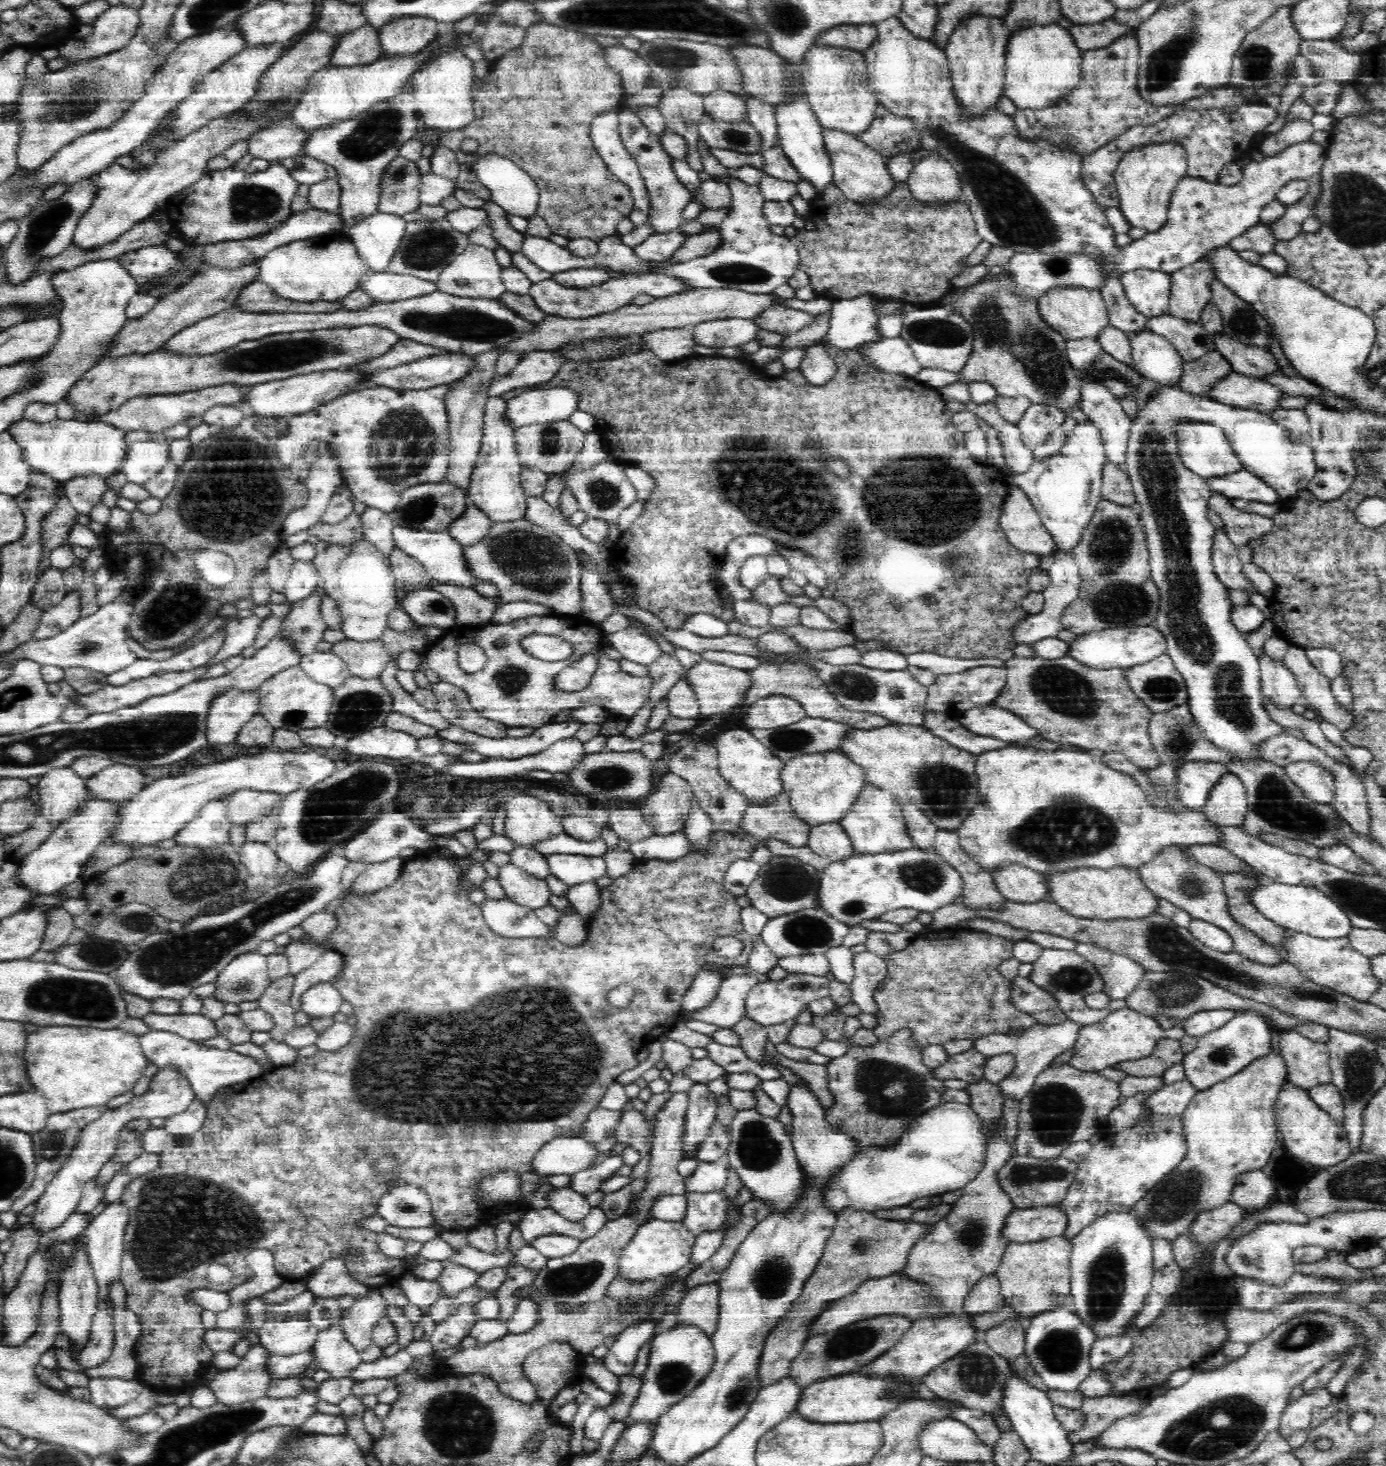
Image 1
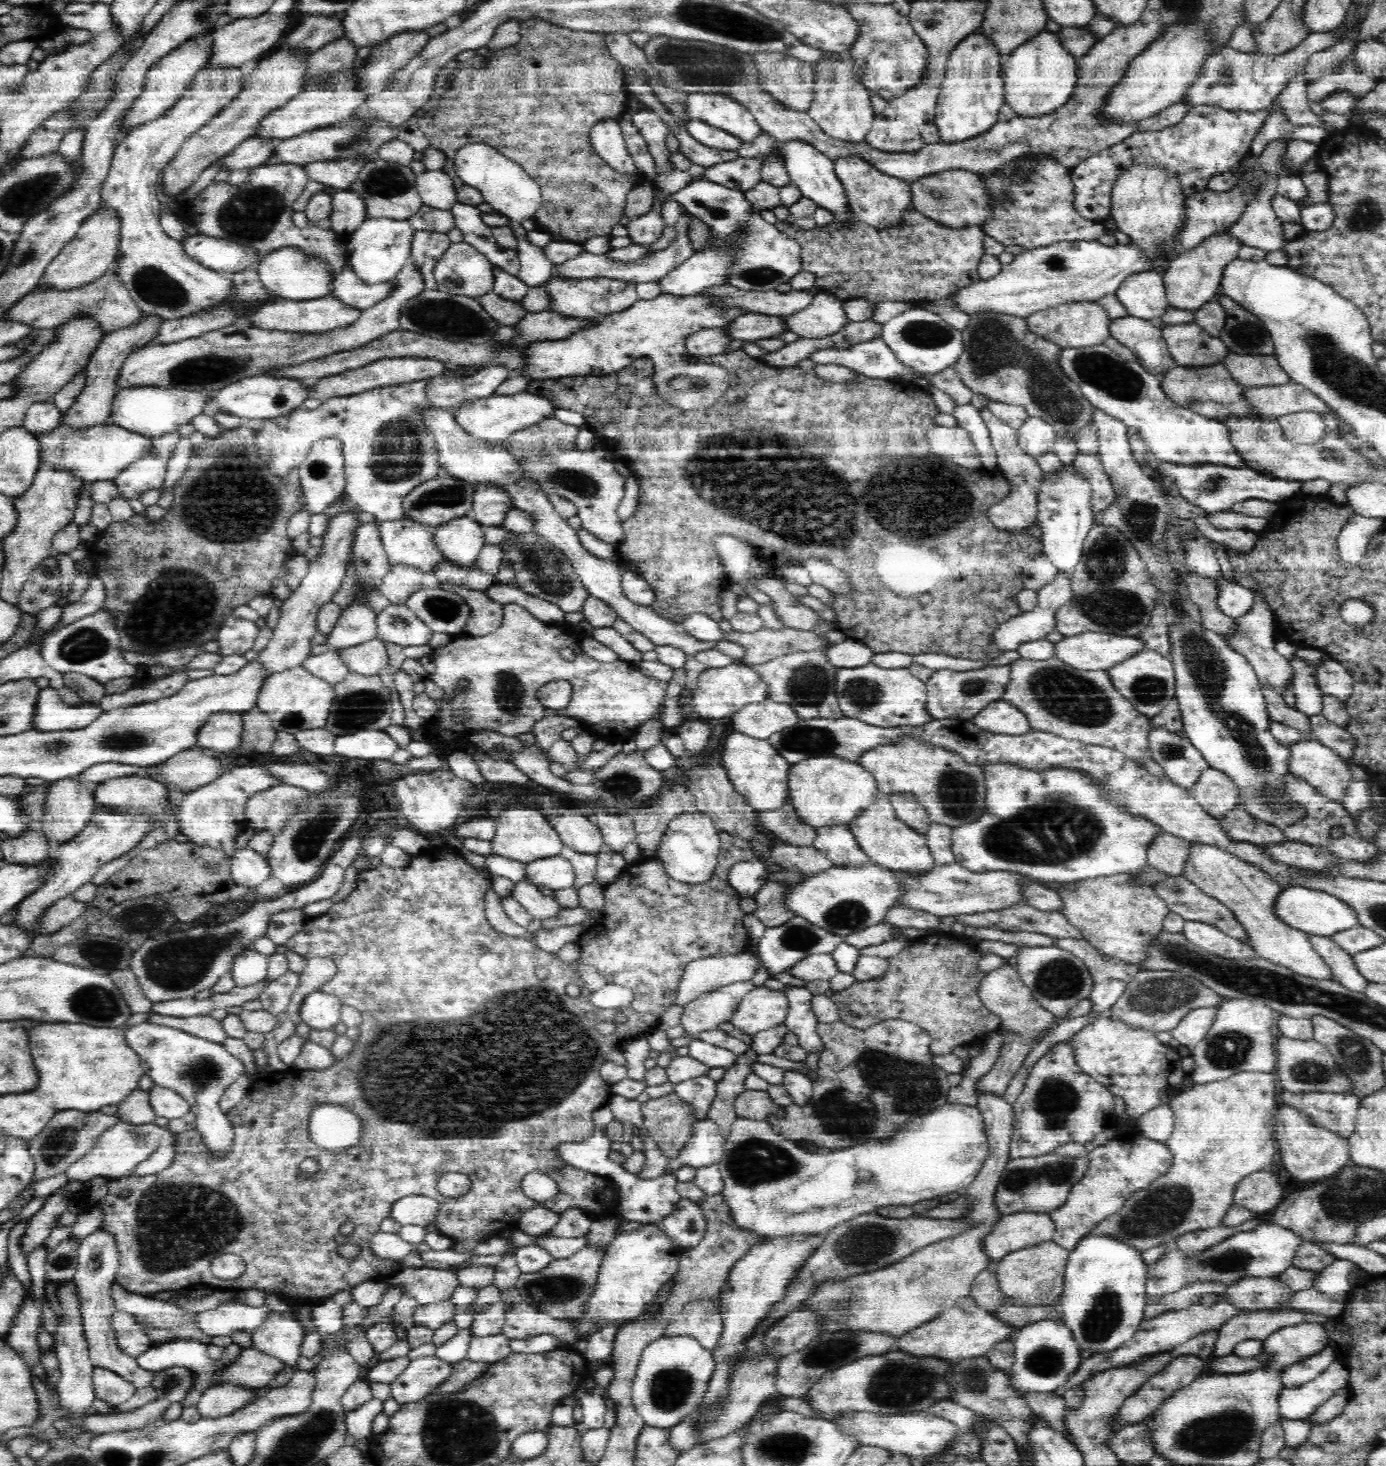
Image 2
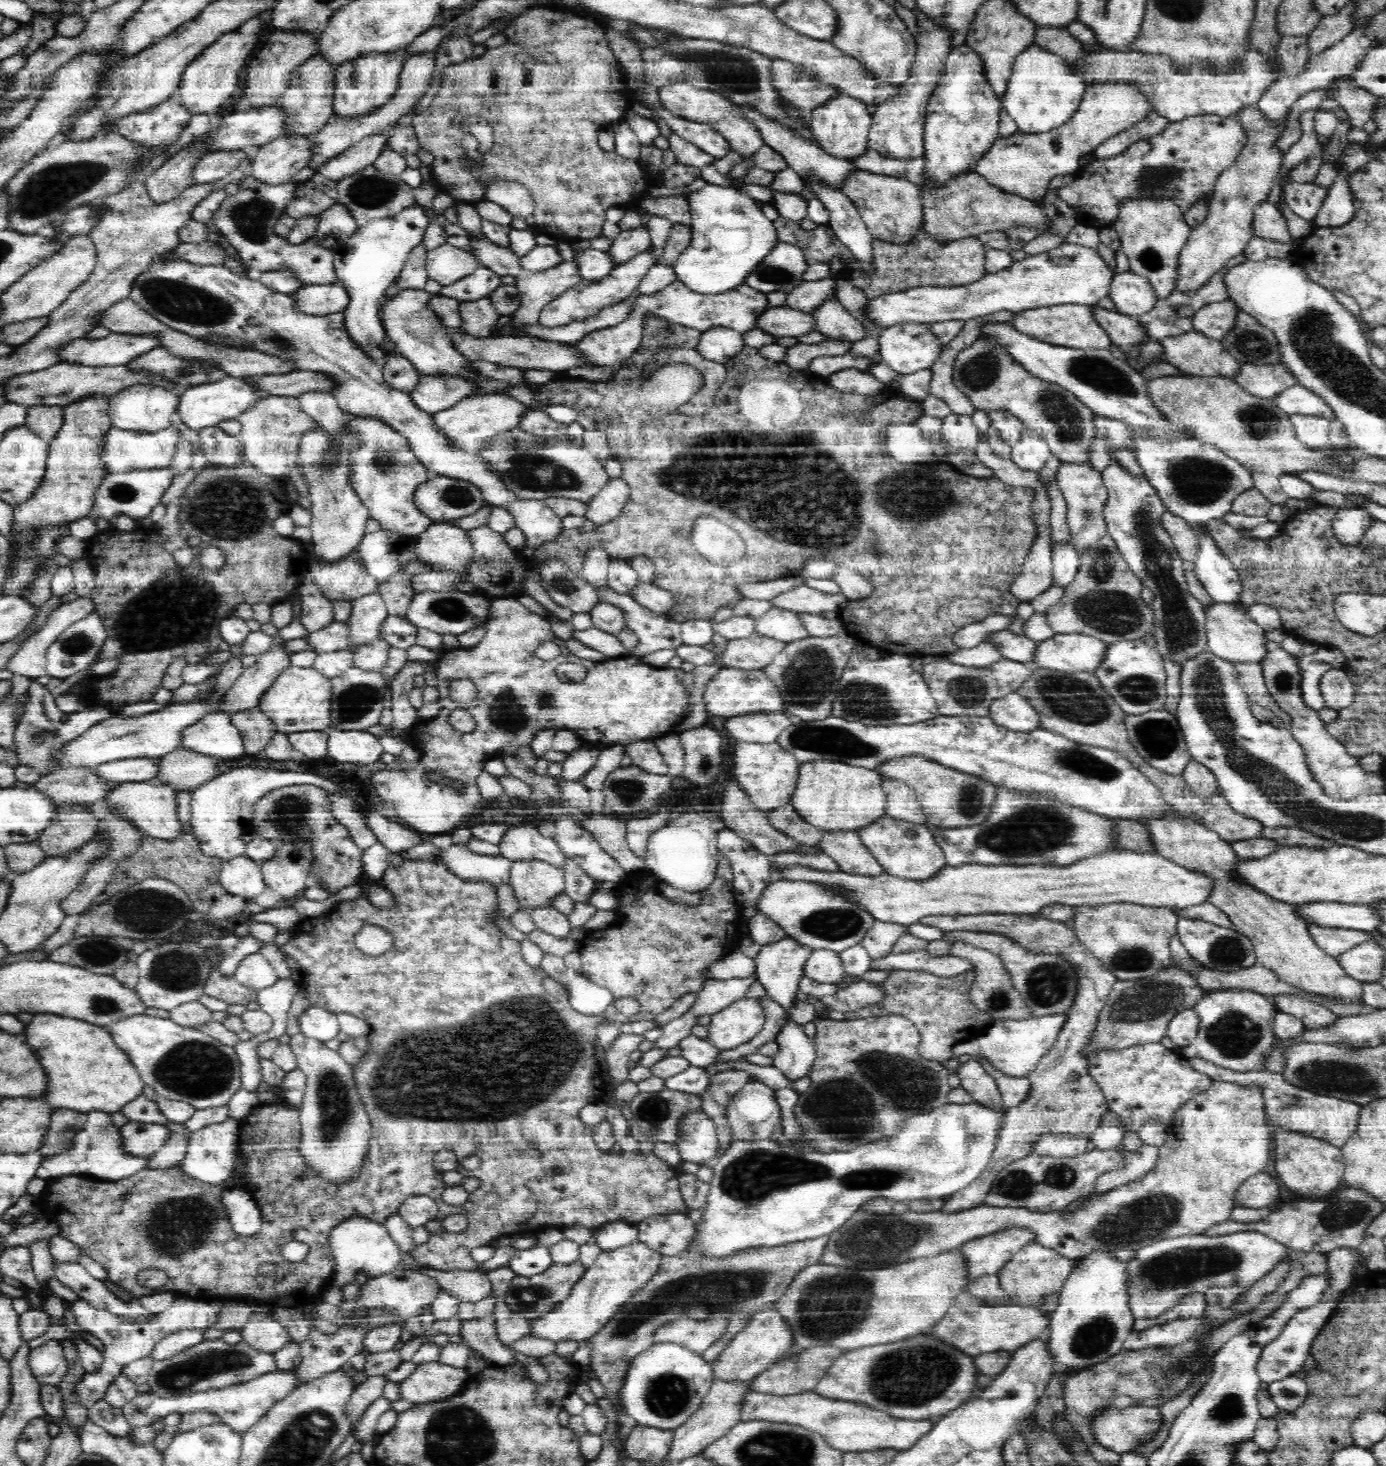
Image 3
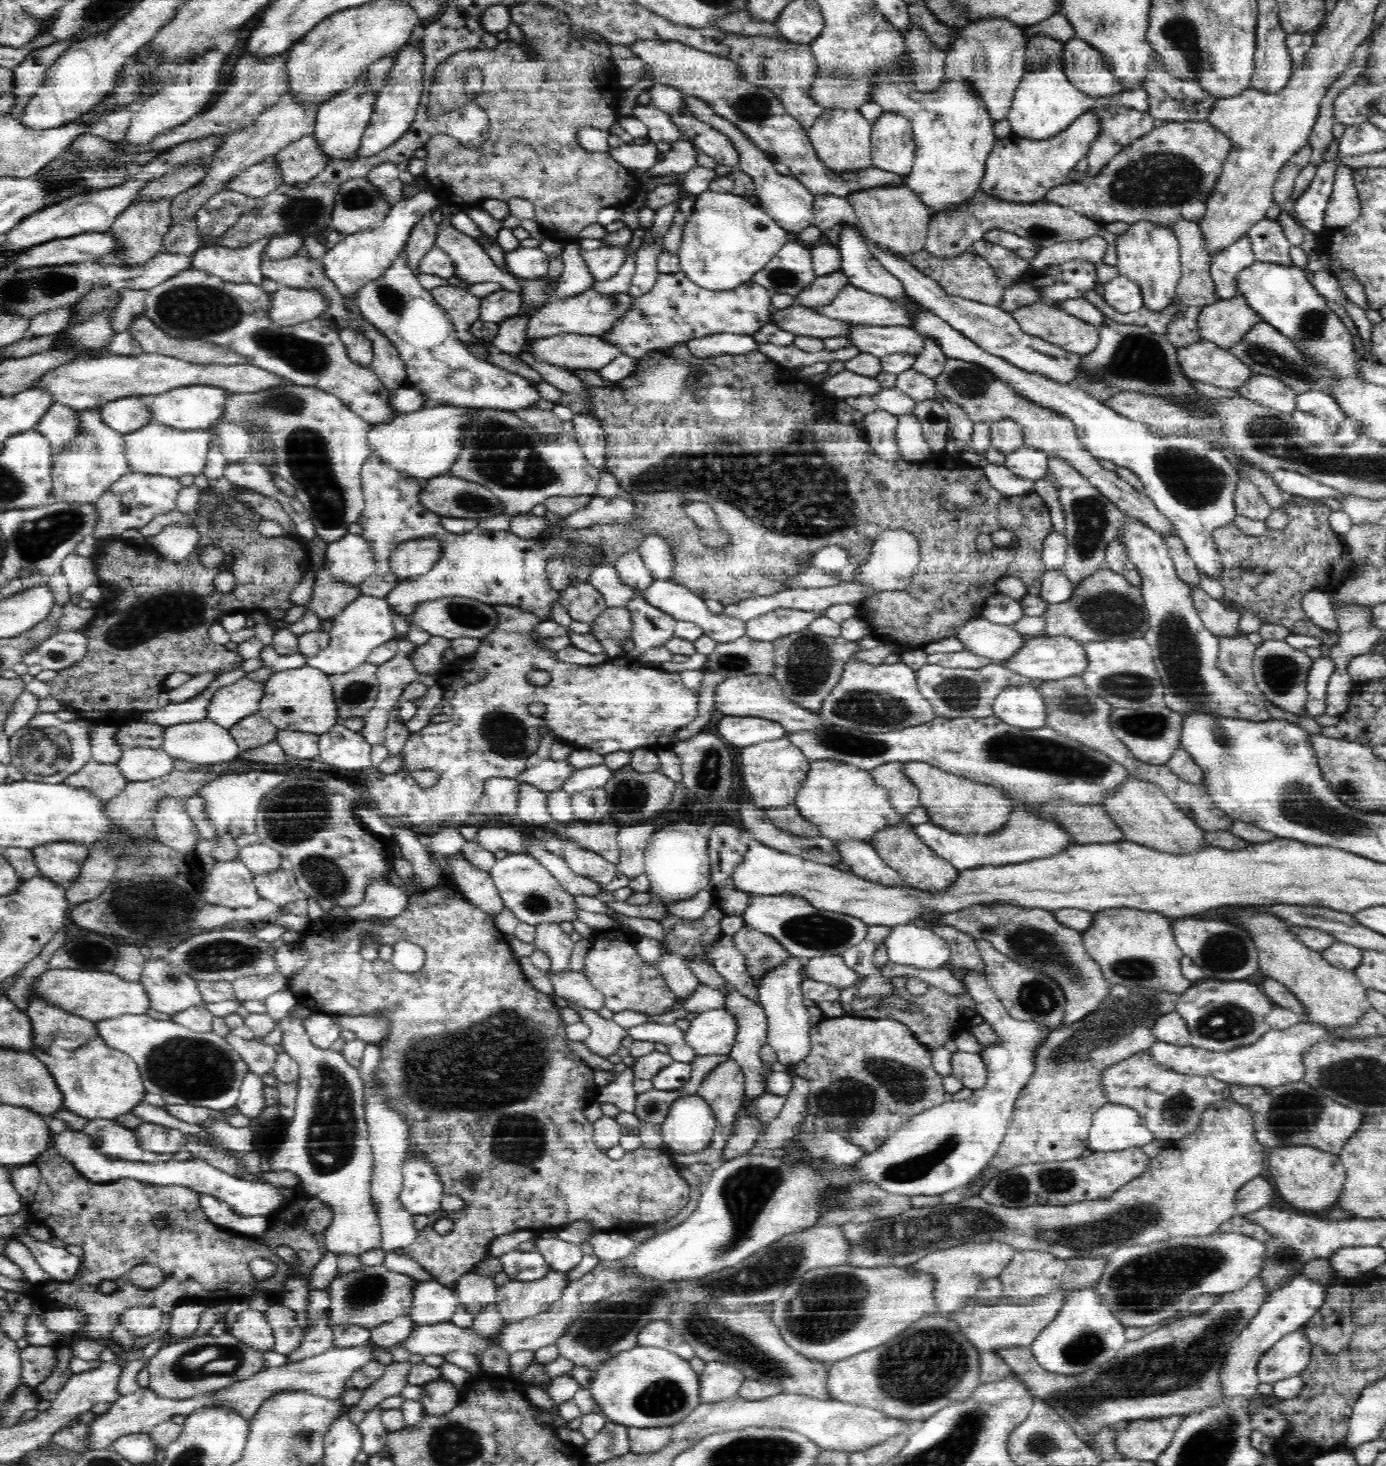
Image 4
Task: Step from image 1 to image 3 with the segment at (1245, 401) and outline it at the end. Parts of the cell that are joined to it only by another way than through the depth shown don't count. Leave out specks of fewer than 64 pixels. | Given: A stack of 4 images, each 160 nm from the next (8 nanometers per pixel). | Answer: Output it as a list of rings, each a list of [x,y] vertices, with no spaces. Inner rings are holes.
[[[1300,382],[1294,386],[1288,386],[1280,394],[1273,396],[1273,404],[1286,414],[1298,414],[1322,416],[1329,421],[1336,419],[1332,407],[1312,390],[1302,386]]]

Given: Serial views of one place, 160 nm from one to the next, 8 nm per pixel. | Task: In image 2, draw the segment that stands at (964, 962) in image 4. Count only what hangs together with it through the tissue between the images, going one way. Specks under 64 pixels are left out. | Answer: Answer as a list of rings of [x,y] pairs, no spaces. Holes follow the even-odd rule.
[[[1008,962],[1000,968],[986,973],[986,978],[980,982],[978,994],[980,994],[988,1011],[1003,1019],[998,1033],[1004,1038],[1004,1045],[1000,1050],[1000,1057],[992,1069],[979,1079],[976,1088],[982,1093],[1002,1095],[1022,1067],[1028,1053],[1037,1044],[1036,1037],[1054,1024],[1055,1017],[1052,1012],[1044,1009],[1038,1000],[1034,999],[1031,990],[1021,981],[1017,968],[1012,967]]]

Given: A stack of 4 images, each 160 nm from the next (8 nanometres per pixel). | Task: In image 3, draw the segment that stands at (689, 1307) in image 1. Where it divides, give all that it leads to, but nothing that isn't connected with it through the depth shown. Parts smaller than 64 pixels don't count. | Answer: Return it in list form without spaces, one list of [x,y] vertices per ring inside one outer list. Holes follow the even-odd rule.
[[[685,1315],[675,1321],[663,1324],[656,1330],[654,1342],[674,1342],[690,1347],[696,1353],[703,1353],[726,1332],[728,1319],[713,1316],[708,1319],[696,1319]]]

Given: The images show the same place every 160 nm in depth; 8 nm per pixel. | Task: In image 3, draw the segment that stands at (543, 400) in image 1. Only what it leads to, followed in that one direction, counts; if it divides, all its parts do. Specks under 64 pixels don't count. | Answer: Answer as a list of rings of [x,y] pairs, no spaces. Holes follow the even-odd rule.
[[[484,394],[455,402],[454,406],[435,412],[434,419],[440,429],[450,435],[450,439],[458,443],[463,450],[478,453],[492,444],[492,438],[518,428],[519,422],[530,410],[530,403],[522,403],[508,394]]]

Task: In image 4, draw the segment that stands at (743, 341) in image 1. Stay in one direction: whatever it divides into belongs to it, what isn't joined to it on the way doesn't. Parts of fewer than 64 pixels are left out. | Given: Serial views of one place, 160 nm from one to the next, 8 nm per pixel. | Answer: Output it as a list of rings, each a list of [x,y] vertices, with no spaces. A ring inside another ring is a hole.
[[[800,304],[775,310],[771,321],[780,329],[792,332],[795,336],[821,339],[848,336],[848,323],[832,320],[823,314],[818,314],[812,308],[806,308]]]

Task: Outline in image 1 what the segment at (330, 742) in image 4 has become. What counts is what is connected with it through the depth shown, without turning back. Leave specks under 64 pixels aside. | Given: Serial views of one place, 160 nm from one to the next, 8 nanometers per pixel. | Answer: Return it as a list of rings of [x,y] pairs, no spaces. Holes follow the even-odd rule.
[[[385,726],[364,731],[348,742],[342,742],[346,750],[352,754],[361,756],[386,756],[387,758],[409,758],[417,749],[418,738],[411,734],[390,730]]]

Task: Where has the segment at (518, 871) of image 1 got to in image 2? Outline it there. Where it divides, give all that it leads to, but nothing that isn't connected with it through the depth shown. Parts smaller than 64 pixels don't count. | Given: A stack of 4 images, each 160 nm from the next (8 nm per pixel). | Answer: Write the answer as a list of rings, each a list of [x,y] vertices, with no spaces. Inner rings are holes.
[[[525,879],[515,883],[512,896],[536,920],[548,920],[548,918],[558,916],[558,912],[560,912],[561,906],[556,902],[556,899],[544,895],[538,886],[530,884]]]

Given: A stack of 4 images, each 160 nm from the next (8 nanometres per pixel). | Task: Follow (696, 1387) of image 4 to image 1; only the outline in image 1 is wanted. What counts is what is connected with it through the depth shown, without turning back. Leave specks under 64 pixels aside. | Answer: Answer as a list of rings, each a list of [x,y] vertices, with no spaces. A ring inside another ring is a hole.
[[[681,1323],[680,1326],[672,1327],[668,1332],[660,1333],[651,1340],[650,1354],[647,1369],[641,1376],[642,1386],[639,1390],[637,1399],[632,1403],[628,1421],[652,1422],[654,1425],[660,1420],[660,1416],[673,1403],[680,1402],[682,1398],[712,1370],[715,1361],[715,1349],[710,1335],[700,1330],[698,1326],[691,1323]]]

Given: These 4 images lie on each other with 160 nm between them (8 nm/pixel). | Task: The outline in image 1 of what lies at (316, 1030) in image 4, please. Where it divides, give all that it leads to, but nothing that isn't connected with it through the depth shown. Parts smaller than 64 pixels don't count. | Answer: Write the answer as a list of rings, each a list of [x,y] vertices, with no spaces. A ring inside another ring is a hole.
[[[319,983],[305,991],[301,999],[301,1010],[311,1018],[333,1017],[345,1002],[332,983]]]

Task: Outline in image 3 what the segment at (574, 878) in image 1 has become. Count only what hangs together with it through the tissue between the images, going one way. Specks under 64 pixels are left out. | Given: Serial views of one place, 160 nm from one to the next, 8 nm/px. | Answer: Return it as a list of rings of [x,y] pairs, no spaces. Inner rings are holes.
[[[543,860],[512,861],[507,884],[518,899],[519,910],[546,908],[550,901],[565,892],[565,874],[562,867]]]

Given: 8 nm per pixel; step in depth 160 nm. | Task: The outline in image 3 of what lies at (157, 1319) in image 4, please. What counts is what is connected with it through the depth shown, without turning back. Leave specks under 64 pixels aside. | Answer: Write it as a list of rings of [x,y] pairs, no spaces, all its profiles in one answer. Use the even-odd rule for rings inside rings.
[[[52,1261],[54,1280],[72,1289],[79,1298],[98,1310],[112,1314],[127,1315],[127,1318],[150,1319],[155,1314],[148,1311],[138,1300],[124,1302],[106,1287],[105,1282],[90,1276],[78,1261]]]

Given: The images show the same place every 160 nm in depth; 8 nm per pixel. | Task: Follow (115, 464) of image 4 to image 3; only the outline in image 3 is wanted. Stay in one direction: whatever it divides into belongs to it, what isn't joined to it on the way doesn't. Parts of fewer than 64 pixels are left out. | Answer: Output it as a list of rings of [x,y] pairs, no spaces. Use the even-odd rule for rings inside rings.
[[[92,396],[92,398],[82,398],[78,402],[68,404],[64,409],[64,420],[62,428],[55,434],[49,443],[47,462],[45,463],[45,474],[40,486],[33,491],[24,502],[13,505],[15,515],[11,534],[8,536],[10,541],[10,566],[7,569],[8,580],[13,578],[15,565],[19,562],[19,541],[34,535],[39,531],[47,531],[52,526],[64,526],[76,519],[86,517],[95,505],[95,494],[100,488],[104,476],[106,476],[103,466],[101,466],[101,444],[105,438],[105,432],[112,428],[110,415],[108,414],[110,396]]]

